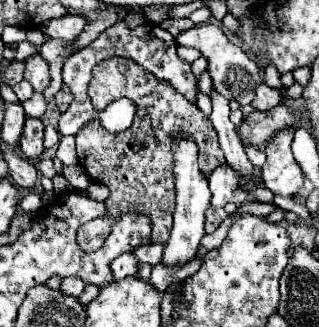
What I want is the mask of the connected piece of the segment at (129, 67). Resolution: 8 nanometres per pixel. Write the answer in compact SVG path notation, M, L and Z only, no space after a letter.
M105 59L93 67L93 77L89 83L89 99L97 111L103 111L115 99L129 97L137 103L137 115L131 129L123 133L109 133L99 119L89 121L77 133L77 157L79 165L85 169L93 181L105 185L111 193L105 201L105 217L89 221L79 227L77 243L83 251L97 251L115 219L125 213L139 213L151 219L151 243L167 245L171 233L171 211L175 211L175 179L173 179L173 137L189 135L199 147L199 169L207 177L211 169L221 167L225 163L223 151L219 147L217 131L211 121L201 113L201 109L187 101L175 87L163 83L143 71L139 65L129 59Z

